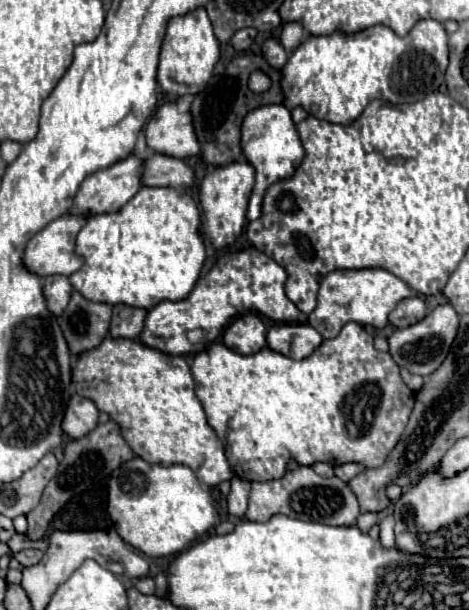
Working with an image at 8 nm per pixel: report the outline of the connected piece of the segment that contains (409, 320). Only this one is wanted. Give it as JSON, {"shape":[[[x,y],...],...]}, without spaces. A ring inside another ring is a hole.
{"shape":[[[412,296],[412,298],[404,298],[392,310],[392,314],[388,316],[388,320],[396,328],[408,328],[408,326],[420,322],[424,316],[426,316],[426,304],[418,296]]]}

